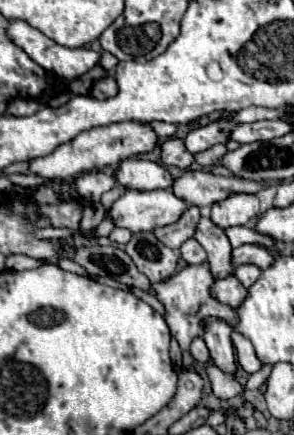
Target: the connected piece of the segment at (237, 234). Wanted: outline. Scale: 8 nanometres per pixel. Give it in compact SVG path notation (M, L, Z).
M230 227L226 229L226 235L232 243L232 247L238 247L238 245L244 245L244 243L254 243L254 245L262 245L266 249L272 249L274 247L274 241L268 239L266 235L260 235L256 233L252 227Z

